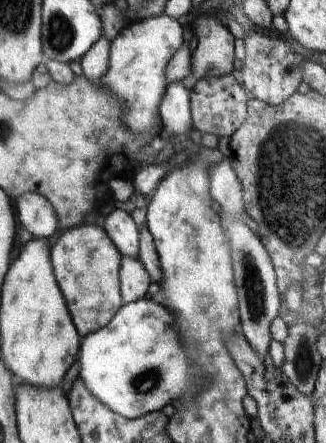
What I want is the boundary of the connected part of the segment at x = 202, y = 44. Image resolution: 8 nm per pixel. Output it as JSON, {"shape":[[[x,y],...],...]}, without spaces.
{"shape":[[[197,17],[192,25],[197,33],[197,49],[192,55],[192,67],[200,76],[230,76],[234,71],[234,36],[213,18]]]}

